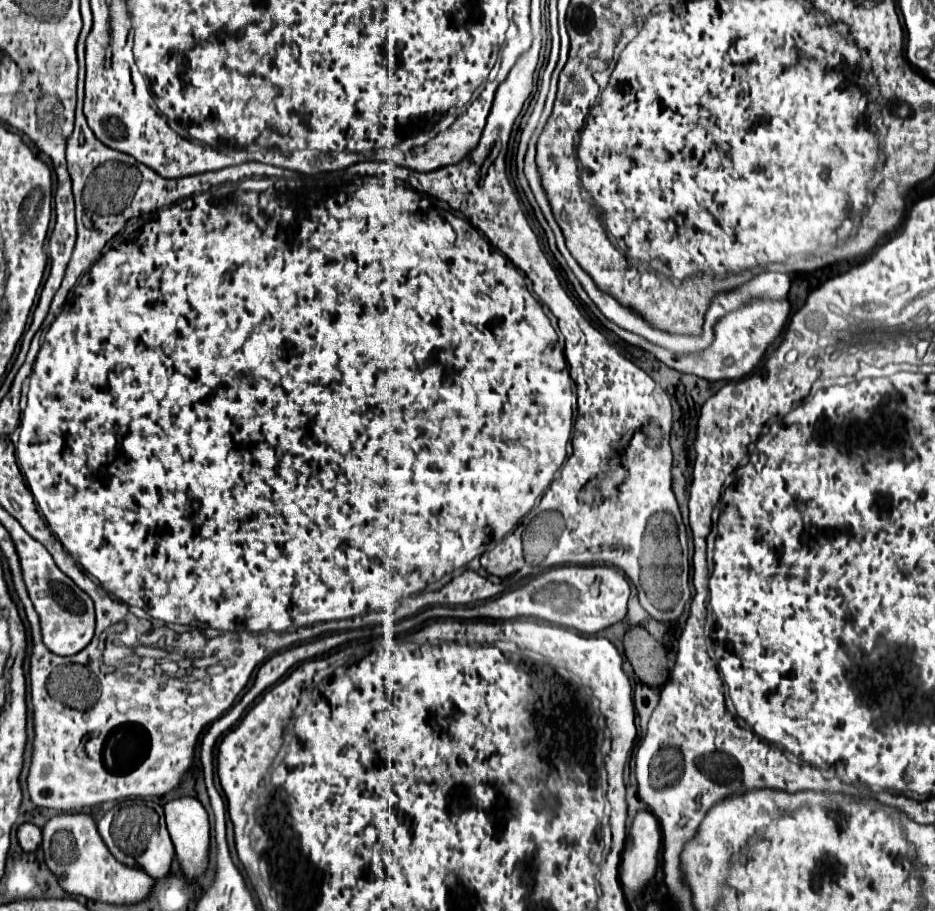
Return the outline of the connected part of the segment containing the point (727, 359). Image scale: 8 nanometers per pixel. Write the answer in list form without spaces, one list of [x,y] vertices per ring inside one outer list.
[[[588,297],[584,301],[592,309],[592,313],[600,319],[600,323],[604,327],[608,327],[610,331],[614,331],[626,343],[642,347],[644,351],[652,353],[658,361],[668,365],[670,369],[676,369],[680,373],[692,373],[692,375],[698,375],[708,381],[718,381],[718,379],[734,381],[734,379],[742,379],[744,375],[748,375],[764,357],[768,345],[780,335],[780,331],[784,329],[786,321],[788,321],[788,313],[790,313],[790,305],[786,299],[752,299],[750,303],[742,305],[740,309],[734,309],[732,313],[726,313],[718,323],[714,323],[714,341],[710,347],[706,347],[700,353],[692,353],[692,355],[672,355],[672,351],[668,351],[664,347],[656,347],[654,343],[648,343],[644,337],[640,337],[632,331],[624,331],[622,327],[616,327],[614,323],[608,323],[608,319],[604,319],[602,311]]]

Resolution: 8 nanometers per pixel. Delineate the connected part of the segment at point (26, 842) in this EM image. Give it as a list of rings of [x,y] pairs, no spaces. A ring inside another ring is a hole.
[[[22,823],[16,831],[16,837],[18,837],[18,843],[24,851],[34,851],[38,849],[40,841],[42,841],[42,833],[40,833],[40,827],[32,825],[32,823]]]

